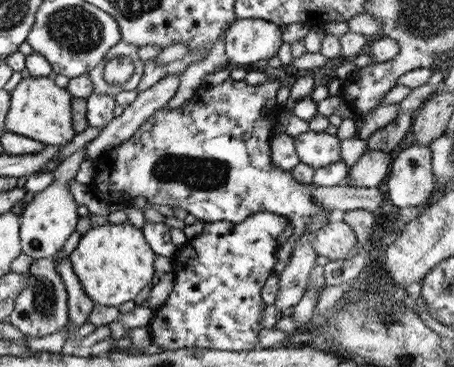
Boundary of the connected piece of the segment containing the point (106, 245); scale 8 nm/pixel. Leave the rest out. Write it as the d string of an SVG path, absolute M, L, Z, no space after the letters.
M108 223L94 225L81 235L69 254L69 262L82 291L85 291L92 303L96 306L117 307L124 301L133 300L138 291L149 283L154 270L154 256L140 229L129 223Z

